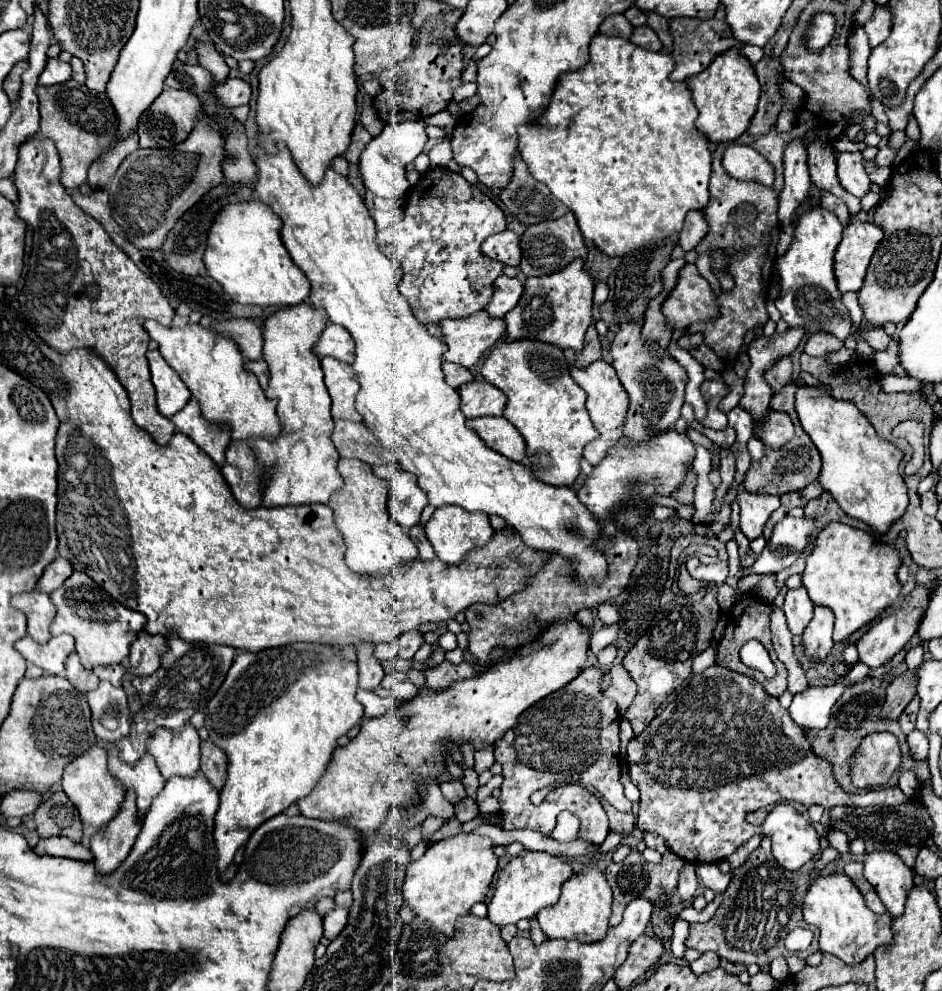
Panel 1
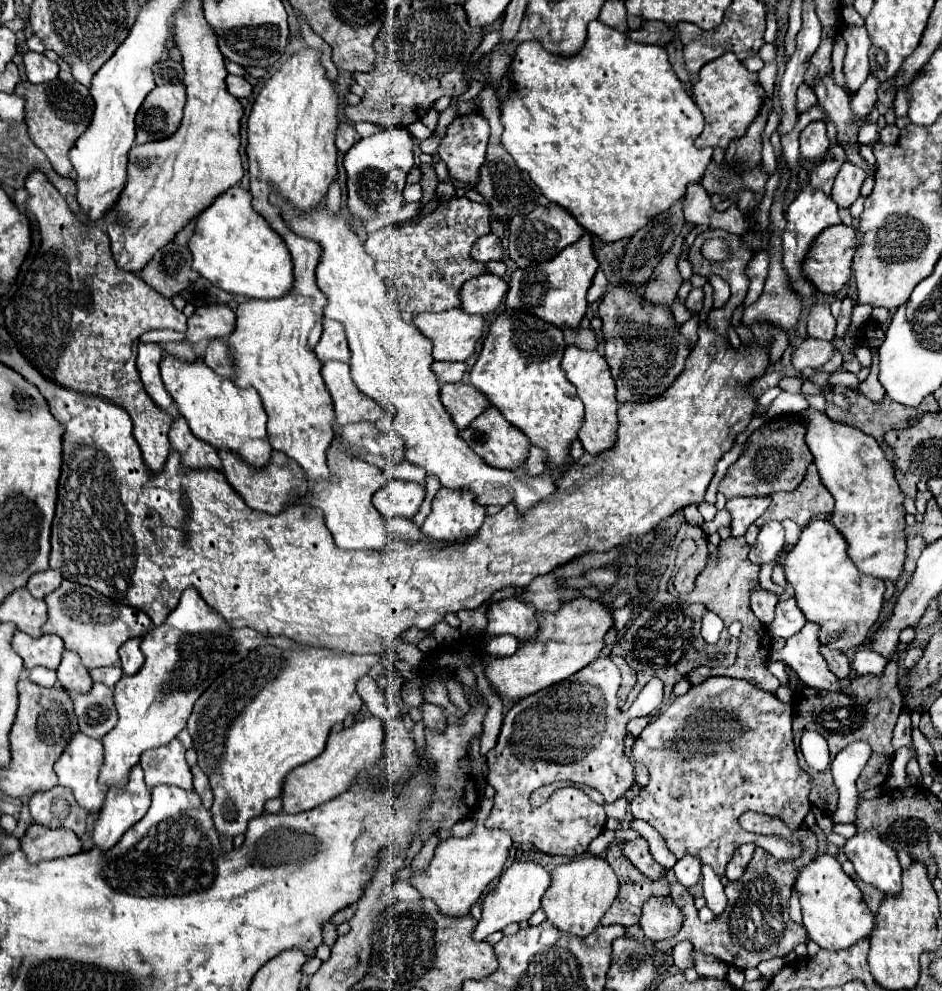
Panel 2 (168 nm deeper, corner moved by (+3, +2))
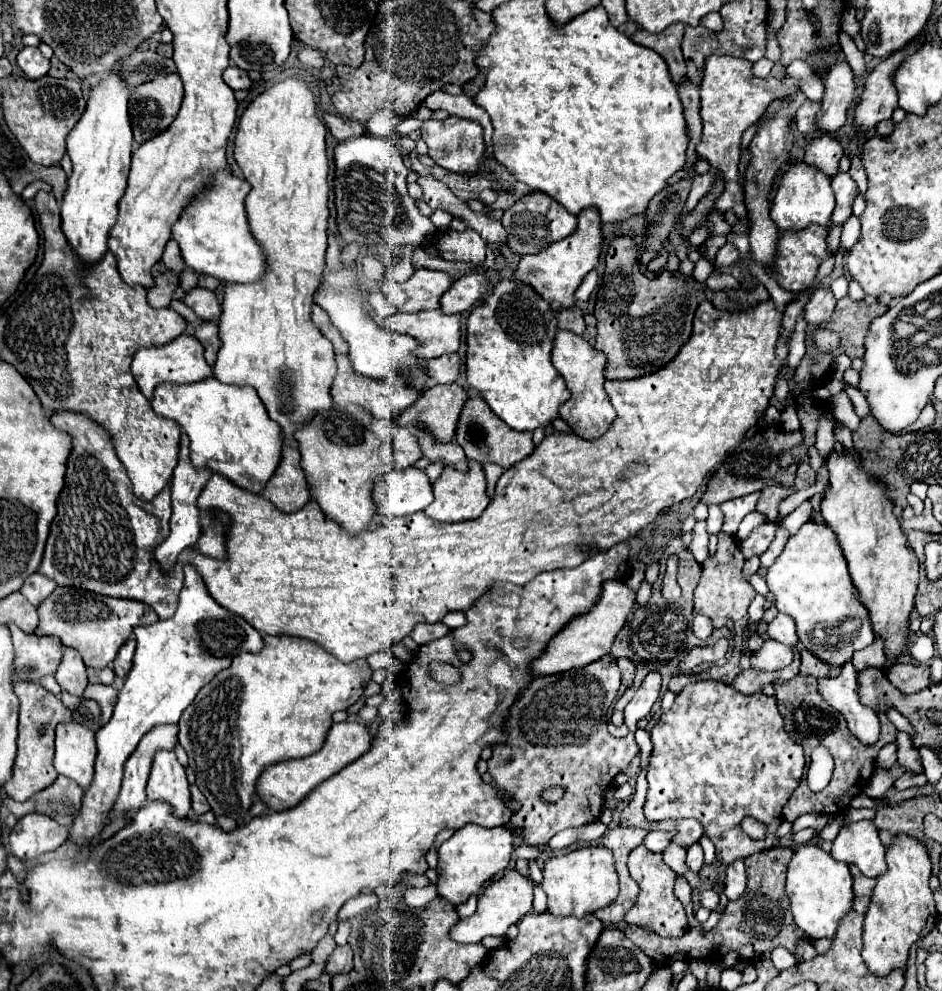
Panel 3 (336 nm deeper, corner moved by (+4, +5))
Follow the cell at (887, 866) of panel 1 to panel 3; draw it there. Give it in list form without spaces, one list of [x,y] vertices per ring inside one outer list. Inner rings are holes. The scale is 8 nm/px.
[[[870,820],[840,828],[832,844],[832,856],[840,862],[858,866],[858,870],[868,878],[878,878],[888,870],[886,848],[880,842],[878,828]]]

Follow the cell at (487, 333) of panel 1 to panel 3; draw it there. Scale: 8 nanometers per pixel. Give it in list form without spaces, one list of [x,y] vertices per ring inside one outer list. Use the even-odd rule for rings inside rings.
[[[428,310],[414,314],[396,312],[394,316],[384,320],[388,330],[408,334],[420,340],[422,346],[418,350],[418,358],[422,360],[440,358],[444,354],[458,352],[460,322],[462,322],[462,314],[444,314],[442,310]]]

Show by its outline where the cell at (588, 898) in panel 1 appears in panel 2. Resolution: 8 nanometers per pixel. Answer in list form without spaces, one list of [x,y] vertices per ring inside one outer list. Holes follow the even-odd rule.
[[[585,855],[583,859],[557,865],[551,871],[551,879],[551,887],[543,895],[541,907],[547,913],[547,919],[557,929],[579,937],[589,935],[599,925],[599,919],[605,915],[605,911],[611,907],[619,893],[619,879],[603,857]]]

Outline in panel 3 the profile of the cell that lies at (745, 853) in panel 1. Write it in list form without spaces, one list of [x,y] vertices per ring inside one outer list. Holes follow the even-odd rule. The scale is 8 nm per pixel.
[[[738,858],[736,862],[732,862],[726,870],[726,896],[728,900],[736,900],[742,896],[740,890],[746,890],[746,870],[744,870],[744,860]]]

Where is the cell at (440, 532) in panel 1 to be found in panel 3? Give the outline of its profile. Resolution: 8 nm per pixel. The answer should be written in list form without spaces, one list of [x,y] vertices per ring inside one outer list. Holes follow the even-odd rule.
[[[470,462],[470,472],[462,474],[454,468],[444,468],[442,476],[432,484],[434,490],[434,502],[424,510],[424,514],[432,520],[452,524],[452,522],[468,522],[480,518],[480,514],[490,504],[490,498],[486,496],[486,478],[482,472],[482,466],[478,462]]]

